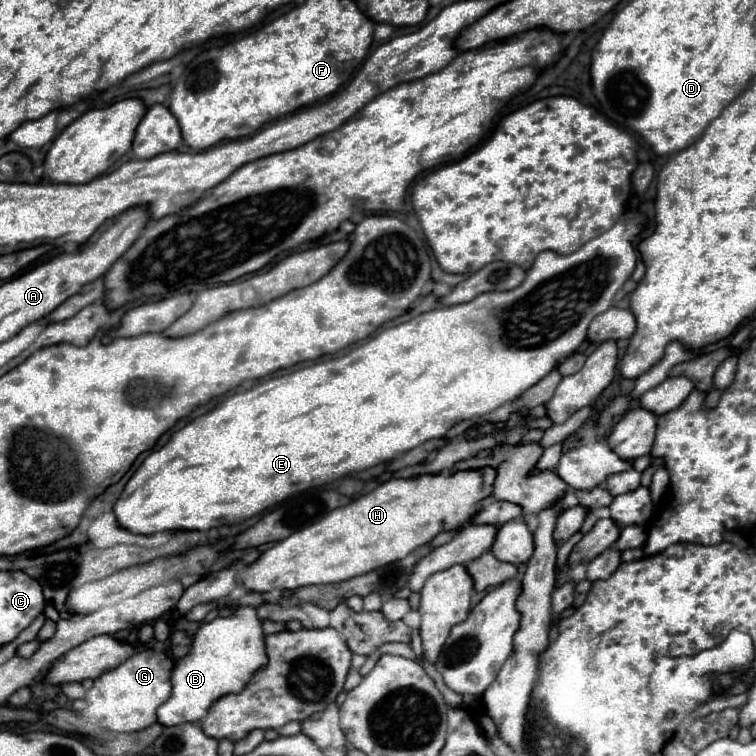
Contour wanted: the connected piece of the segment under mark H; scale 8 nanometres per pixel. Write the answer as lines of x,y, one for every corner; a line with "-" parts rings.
466,470
466,472
456,472
456,474
424,474
420,478
410,478
410,480
406,480
406,478
392,478
392,480
384,482
382,486
378,486
376,490
372,490
372,492
356,498
354,502
350,502
350,504
346,504
346,506
342,506
338,510
332,510
330,514
326,514
326,518
322,518
322,520
318,520
318,522
314,522
314,524
310,524
310,526
306,526
306,528
290,534
288,538
284,538
280,542
276,542
272,548
264,550
258,560
254,560
254,562
246,564
242,570
238,570
236,578
238,578
238,582
242,584
242,588
246,592
260,592
260,594
264,594
264,592
270,592
270,590
298,590
302,586
312,586
312,584
340,584
340,582
346,582
350,578
368,574
368,572
372,572
376,568
382,568
386,564
406,558
414,548
428,544
436,534
440,534
444,530
456,530
456,528
466,526
472,520
472,516
478,512
480,504
486,500
486,494
490,494
490,486
492,484
494,484
494,470

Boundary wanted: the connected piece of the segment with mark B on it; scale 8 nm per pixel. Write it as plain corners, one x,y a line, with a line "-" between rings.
250,606
240,608
232,616
214,618
208,624
200,624
192,638
194,644
188,656
172,670
172,696
156,710
158,724
162,726
198,722
206,716
206,710
214,700
224,694
244,690
250,674
266,662
266,652
262,650
264,632
256,610

